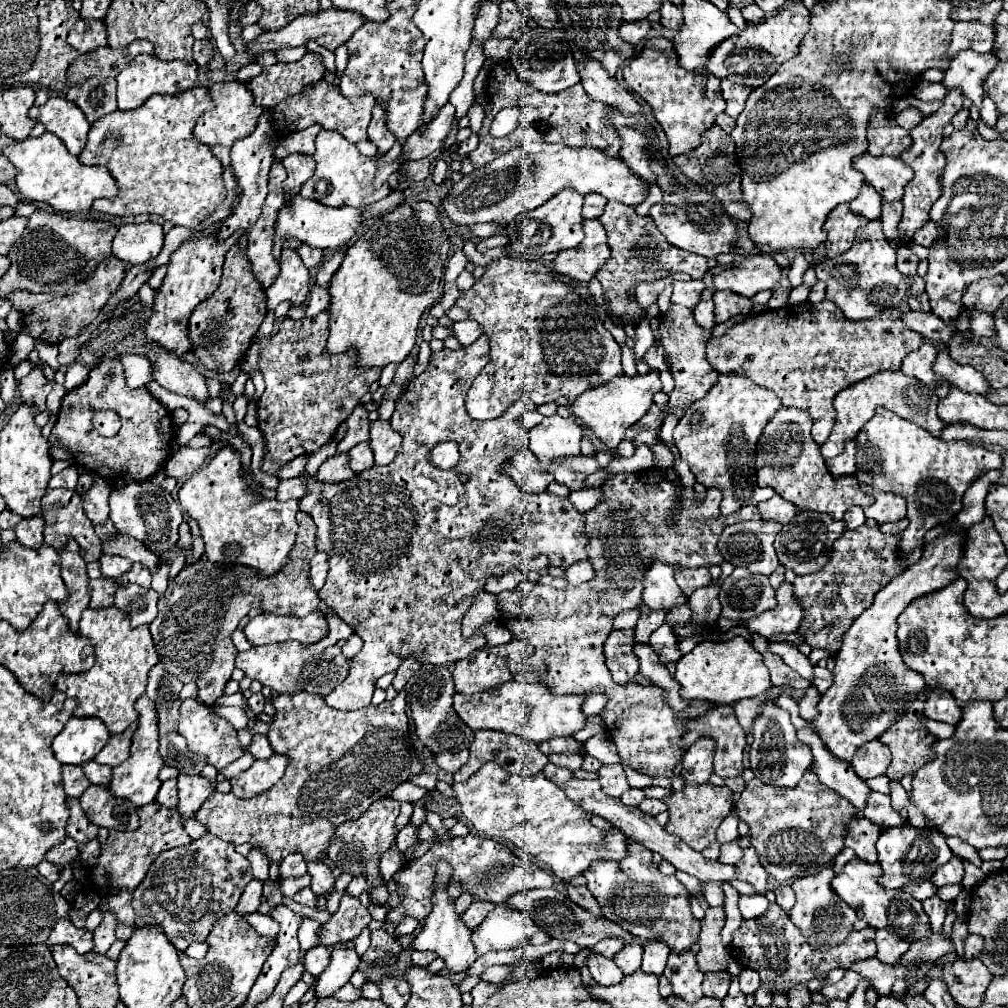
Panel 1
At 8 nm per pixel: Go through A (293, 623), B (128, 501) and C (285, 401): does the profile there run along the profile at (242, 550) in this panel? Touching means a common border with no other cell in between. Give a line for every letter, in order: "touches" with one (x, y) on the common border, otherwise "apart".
A: apart
B: touches (180, 505)
C: apart

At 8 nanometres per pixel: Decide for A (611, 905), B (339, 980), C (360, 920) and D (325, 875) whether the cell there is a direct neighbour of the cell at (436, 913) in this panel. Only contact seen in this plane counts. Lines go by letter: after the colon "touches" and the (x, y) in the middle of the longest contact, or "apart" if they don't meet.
A: apart
B: apart
C: apart
D: apart

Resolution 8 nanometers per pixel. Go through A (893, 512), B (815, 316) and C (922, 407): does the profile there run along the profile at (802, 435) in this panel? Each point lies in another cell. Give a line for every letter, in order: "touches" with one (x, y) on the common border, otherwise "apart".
A: touches (870, 503)
B: touches (812, 418)
C: touches (821, 454)

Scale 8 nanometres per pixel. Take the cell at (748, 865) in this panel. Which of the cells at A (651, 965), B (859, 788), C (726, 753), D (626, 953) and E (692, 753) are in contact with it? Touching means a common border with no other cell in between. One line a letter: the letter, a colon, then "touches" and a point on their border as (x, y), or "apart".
A: apart
B: apart
C: apart
D: apart
E: apart

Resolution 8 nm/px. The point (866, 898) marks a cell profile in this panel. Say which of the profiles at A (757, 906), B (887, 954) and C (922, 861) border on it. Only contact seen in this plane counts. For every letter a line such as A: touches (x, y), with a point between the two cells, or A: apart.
A: apart
B: touches (883, 928)
C: touches (880, 883)

